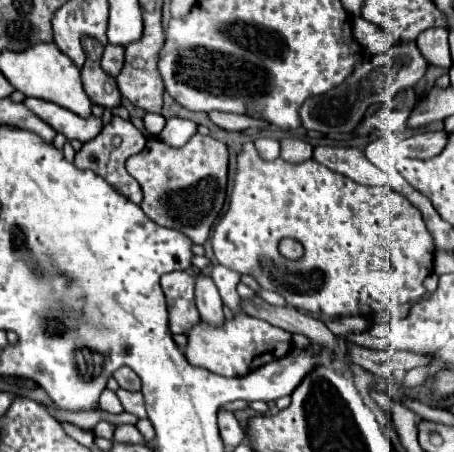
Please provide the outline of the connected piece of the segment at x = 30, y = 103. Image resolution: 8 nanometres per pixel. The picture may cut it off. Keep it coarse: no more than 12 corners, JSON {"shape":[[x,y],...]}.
{"shape":[[39,98],[23,104],[67,140],[89,142],[101,132],[101,118],[87,120]]}

